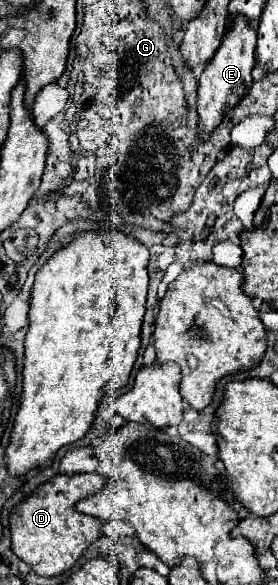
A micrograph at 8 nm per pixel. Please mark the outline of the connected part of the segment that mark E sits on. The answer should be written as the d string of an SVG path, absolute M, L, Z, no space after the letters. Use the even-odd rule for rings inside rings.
M236 24L232 32L226 34L220 48L216 50L212 62L204 68L202 76L198 78L198 124L196 136L200 142L208 140L222 118L242 100L242 96L252 86L252 68L256 64L254 58L256 48L256 30L244 28L244 24Z

